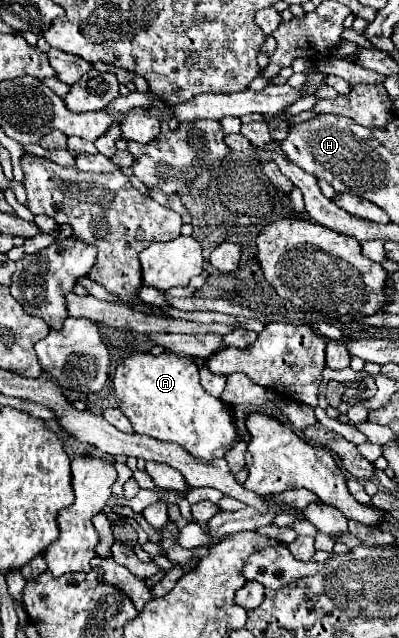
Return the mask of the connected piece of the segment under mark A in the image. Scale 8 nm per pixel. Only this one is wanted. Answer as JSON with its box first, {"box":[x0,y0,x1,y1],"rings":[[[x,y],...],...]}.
{"box":[113,352,239,458],"rings":[[[133,352],[115,366],[113,388],[121,412],[129,418],[137,434],[175,442],[195,458],[223,458],[223,454],[239,440],[231,408],[203,390],[199,384],[199,368],[187,356],[173,352],[163,352],[159,356]]]}

